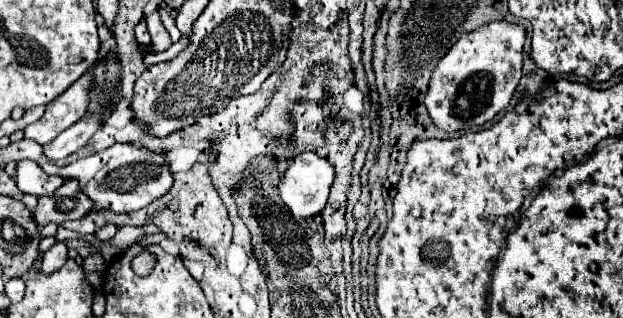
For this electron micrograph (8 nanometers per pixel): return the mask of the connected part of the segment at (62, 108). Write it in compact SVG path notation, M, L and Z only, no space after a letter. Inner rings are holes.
M92 71L84 73L62 97L54 99L50 105L46 105L44 117L24 129L24 135L28 139L38 141L40 145L46 145L58 137L64 129L74 125L86 115L88 103L90 103L90 81L94 81Z

